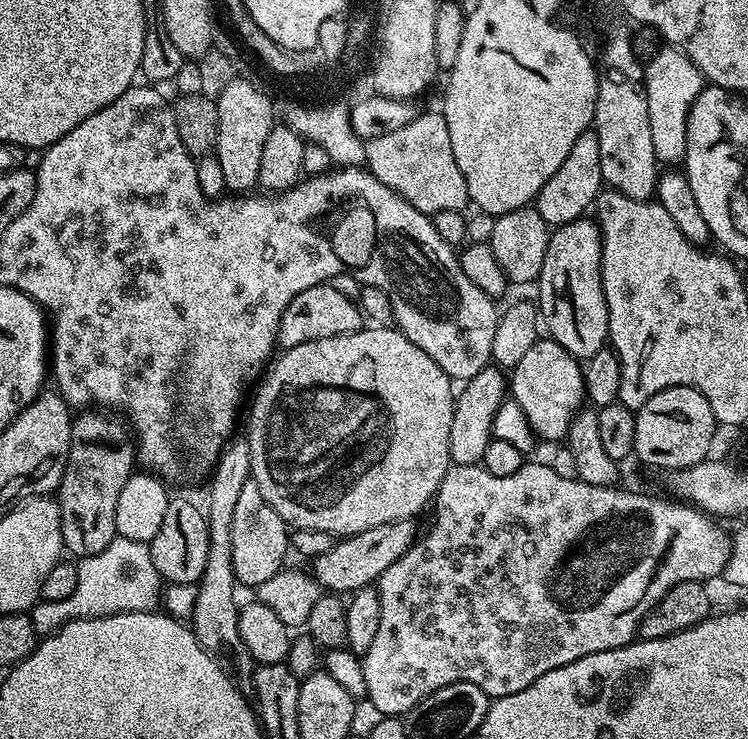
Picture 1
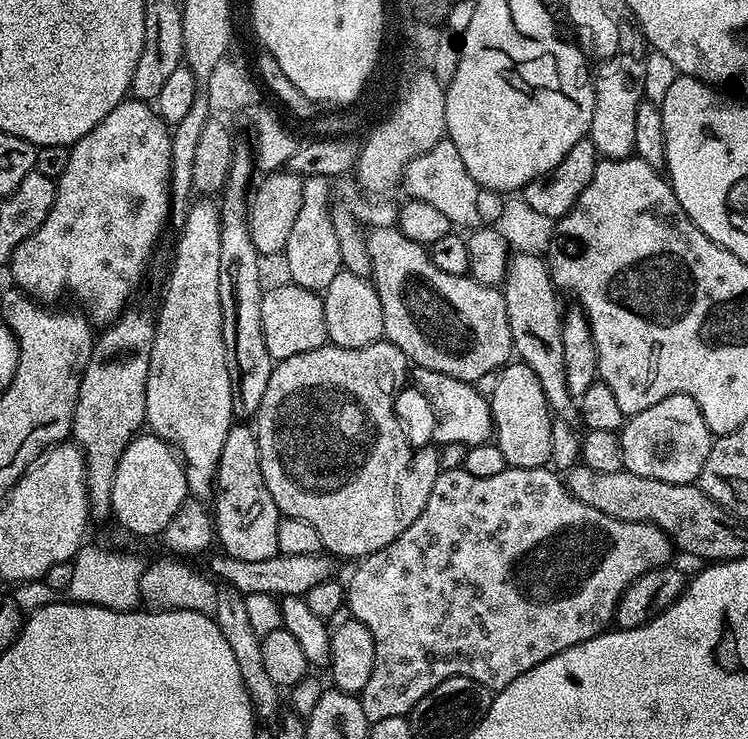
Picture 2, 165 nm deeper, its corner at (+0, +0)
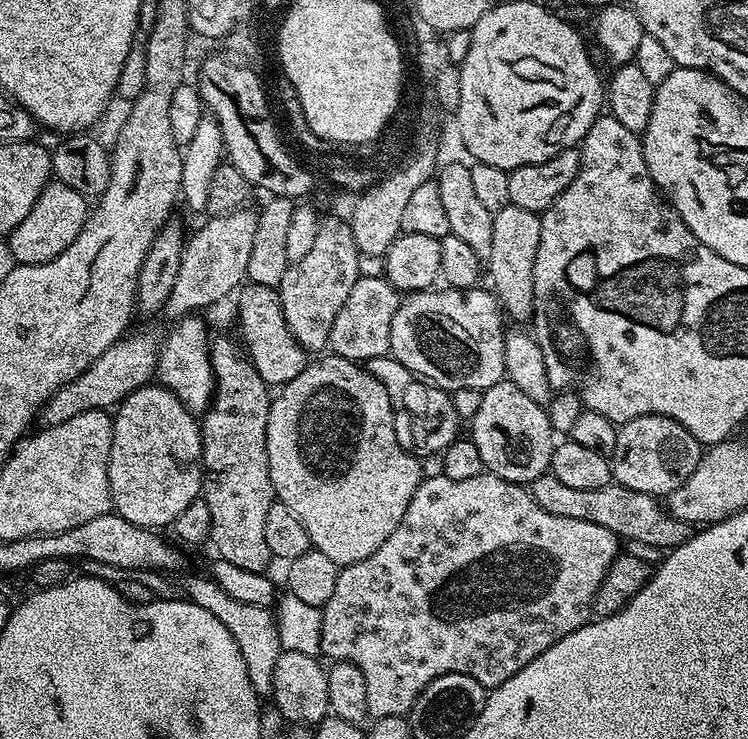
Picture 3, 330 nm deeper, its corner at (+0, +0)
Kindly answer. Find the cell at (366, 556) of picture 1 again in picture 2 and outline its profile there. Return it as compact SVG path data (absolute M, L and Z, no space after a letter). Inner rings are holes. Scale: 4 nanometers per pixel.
M217 554L212 560L211 575L227 587L236 588L245 596L250 594L270 594L277 598L286 596L302 596L310 591L311 587L318 586L318 582L333 579L333 561L324 554L286 554L274 558L266 558L263 562L242 562L233 556Z

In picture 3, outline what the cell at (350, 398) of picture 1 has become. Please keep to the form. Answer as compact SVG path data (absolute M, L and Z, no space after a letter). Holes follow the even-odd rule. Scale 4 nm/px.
M324 354L277 392L272 396L266 426L266 454L276 500L294 510L306 526L306 534L310 534L313 549L326 554L330 562L343 566L370 558L402 522L422 479L420 460L411 451L408 453L396 437L397 413L386 386L357 361Z

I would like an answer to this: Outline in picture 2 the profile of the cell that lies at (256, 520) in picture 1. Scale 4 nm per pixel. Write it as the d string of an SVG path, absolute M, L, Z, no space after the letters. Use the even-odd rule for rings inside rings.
M244 422L233 423L230 434L226 434L226 446L222 446L222 458L216 471L216 486L210 500L210 511L214 517L214 536L221 544L223 555L233 556L242 562L263 562L278 555L278 526L282 519L270 490L266 490L266 478L262 478L262 466L258 454L256 429Z

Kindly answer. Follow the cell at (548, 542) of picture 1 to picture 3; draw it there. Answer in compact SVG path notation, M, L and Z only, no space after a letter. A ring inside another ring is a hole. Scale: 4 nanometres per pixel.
M487 470L479 476L459 482L445 476L421 479L418 490L414 490L414 498L410 498L410 506L406 506L406 514L402 522L398 522L394 534L390 534L390 538L386 538L386 542L382 542L382 546L378 546L378 550L374 550L370 558L362 558L362 562L341 567L338 582L334 585L334 595L322 609L320 651L325 657L329 656L329 661L345 660L362 670L366 677L368 714L377 720L391 716L407 717L422 690L426 690L426 686L442 674L466 674L485 690L491 690L506 682L506 678L514 678L514 674L518 674L522 666L534 662L534 658L550 650L554 642L566 638L566 634L574 634L574 630L593 619L598 586L604 581L610 566L621 552L621 537L606 530L606 526L594 526L594 522L578 522L578 518L558 518L558 514L542 510L542 506L534 502L531 491L525 485L498 478Z

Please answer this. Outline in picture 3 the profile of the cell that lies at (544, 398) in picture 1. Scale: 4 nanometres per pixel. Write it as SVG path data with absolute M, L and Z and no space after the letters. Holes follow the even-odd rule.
M509 379L483 389L482 407L474 414L470 428L470 438L478 446L478 454L482 454L485 469L492 475L528 486L534 478L549 471L554 447L552 421L544 406L526 398Z

